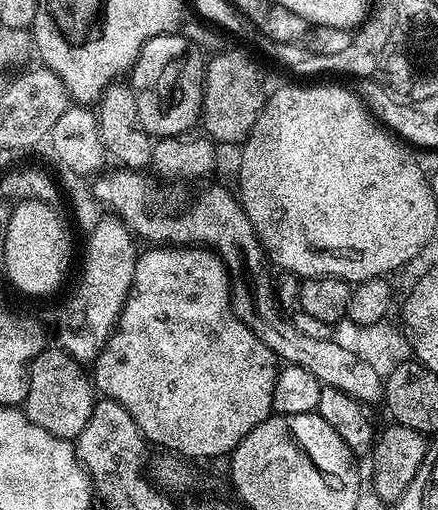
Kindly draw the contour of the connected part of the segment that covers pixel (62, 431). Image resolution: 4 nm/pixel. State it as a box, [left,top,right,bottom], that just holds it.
[25,344,97,439]

